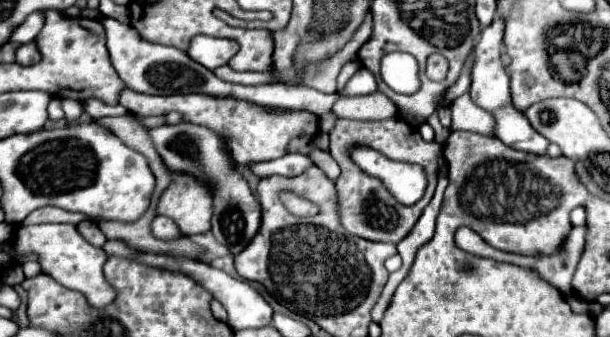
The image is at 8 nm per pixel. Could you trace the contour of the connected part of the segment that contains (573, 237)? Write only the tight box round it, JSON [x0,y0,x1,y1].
[523,227,585,293]

